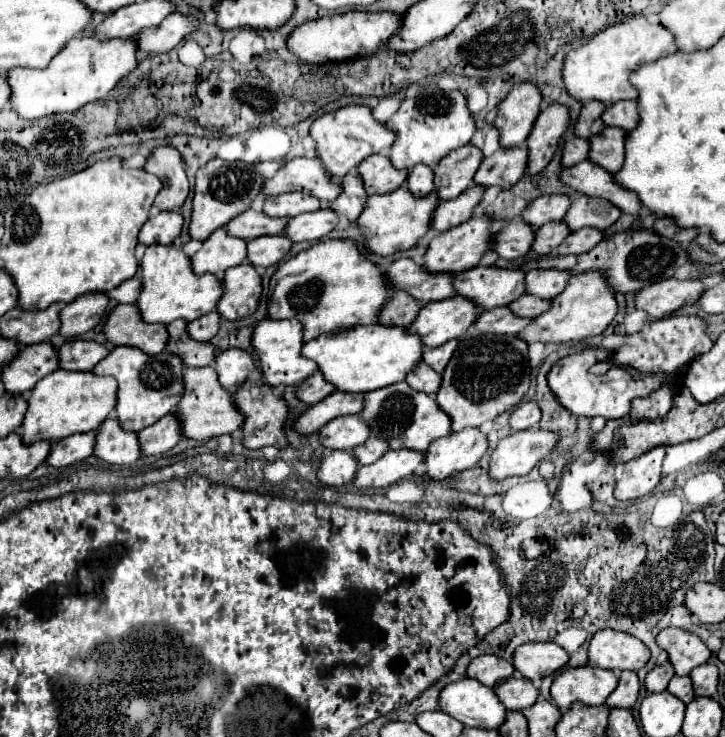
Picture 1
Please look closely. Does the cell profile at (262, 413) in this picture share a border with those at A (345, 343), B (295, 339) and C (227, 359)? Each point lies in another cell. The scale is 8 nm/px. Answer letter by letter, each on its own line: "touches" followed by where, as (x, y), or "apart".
A: apart
B: touches (267, 384)
C: touches (243, 381)

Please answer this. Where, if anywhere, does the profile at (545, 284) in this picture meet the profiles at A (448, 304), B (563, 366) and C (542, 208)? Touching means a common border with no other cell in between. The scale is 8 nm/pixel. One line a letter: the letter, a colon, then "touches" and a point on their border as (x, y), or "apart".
A: apart
B: apart
C: apart

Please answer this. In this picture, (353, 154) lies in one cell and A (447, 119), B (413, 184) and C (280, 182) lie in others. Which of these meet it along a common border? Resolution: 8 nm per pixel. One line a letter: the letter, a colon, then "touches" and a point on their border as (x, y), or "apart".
A: touches (391, 132)
B: apart
C: touches (325, 171)

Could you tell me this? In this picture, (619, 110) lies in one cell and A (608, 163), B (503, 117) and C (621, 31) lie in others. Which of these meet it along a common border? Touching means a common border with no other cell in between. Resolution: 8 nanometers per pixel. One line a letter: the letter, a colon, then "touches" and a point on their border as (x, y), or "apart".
A: touches (616, 127)
B: apart
C: touches (621, 99)

